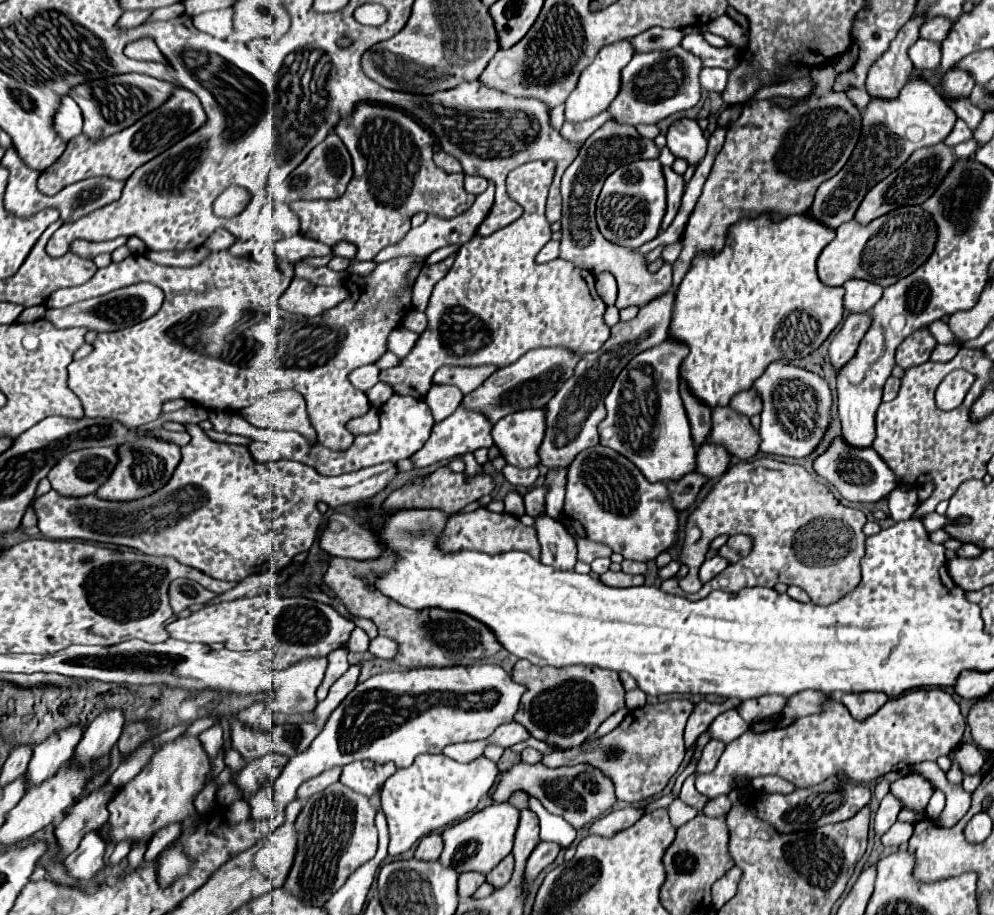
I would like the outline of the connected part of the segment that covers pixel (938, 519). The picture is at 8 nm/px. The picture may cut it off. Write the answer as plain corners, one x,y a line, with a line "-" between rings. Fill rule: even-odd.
929,512
929,514
925,514
925,518
921,518
921,520
923,520
927,532
939,530
939,528
943,528
943,524
947,524
947,520
945,520
943,516
939,516
937,512

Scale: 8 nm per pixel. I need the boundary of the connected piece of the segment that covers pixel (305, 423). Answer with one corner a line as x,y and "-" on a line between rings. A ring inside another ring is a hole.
277,390
253,406
239,412
249,424
257,428
271,428
271,430
297,430
305,438
313,440
315,430
307,416
305,400
297,390

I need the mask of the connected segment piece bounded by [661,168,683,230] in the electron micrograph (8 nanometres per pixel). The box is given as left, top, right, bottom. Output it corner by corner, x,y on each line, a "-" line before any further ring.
663,168
665,180
667,180
667,212
665,218
661,222
661,230
667,230
669,224
673,222
679,204
681,204
681,196
683,196
683,176
675,174
671,168

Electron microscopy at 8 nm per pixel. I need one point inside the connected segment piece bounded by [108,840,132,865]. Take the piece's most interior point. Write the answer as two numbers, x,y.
122,849

